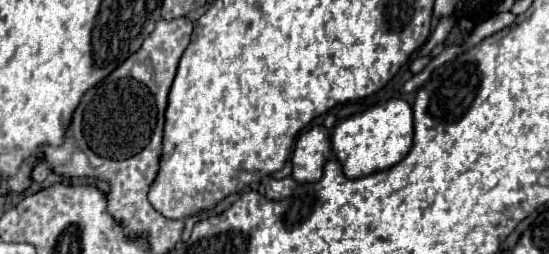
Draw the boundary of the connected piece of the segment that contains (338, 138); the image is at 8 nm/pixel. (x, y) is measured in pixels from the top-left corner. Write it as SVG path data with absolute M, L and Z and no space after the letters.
M391 98L339 122L332 132L332 150L348 178L362 178L398 164L410 152L413 136L410 104L401 98Z

